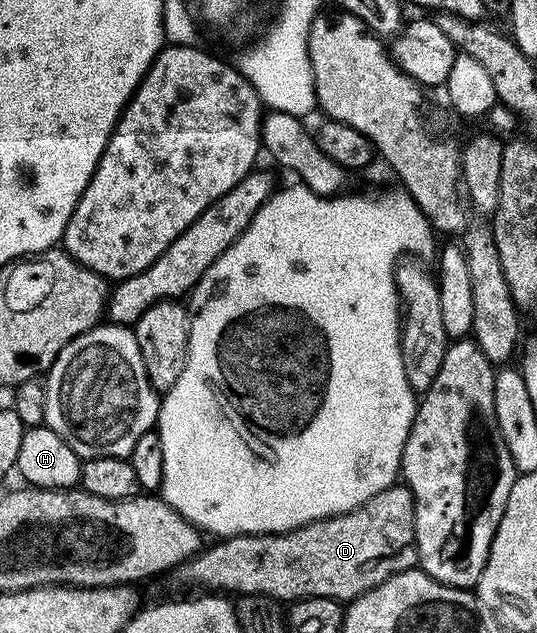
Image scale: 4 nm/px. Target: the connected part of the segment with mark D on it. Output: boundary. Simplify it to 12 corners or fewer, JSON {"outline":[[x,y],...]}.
{"outline":[[397,482],[293,532],[230,536],[173,568],[208,594],[351,602],[413,563]]}

